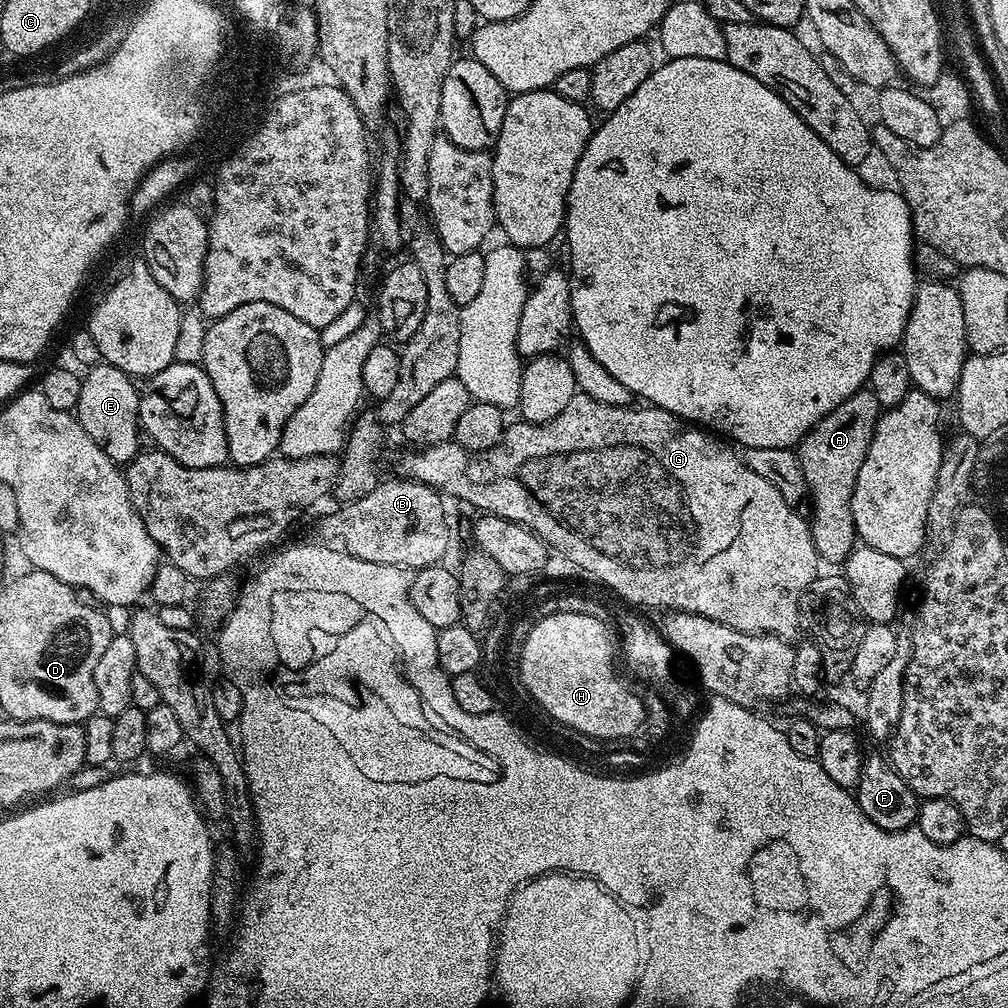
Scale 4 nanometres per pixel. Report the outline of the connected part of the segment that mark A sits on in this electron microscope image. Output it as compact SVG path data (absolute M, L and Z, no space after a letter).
M871 390L856 392L842 402L830 414L826 414L801 438L795 449L800 460L802 474L808 483L808 496L812 500L810 527L817 557L828 564L843 565L852 549L857 547L858 537L852 521L852 495L854 482L858 482L858 470L870 450L876 423L882 409Z

